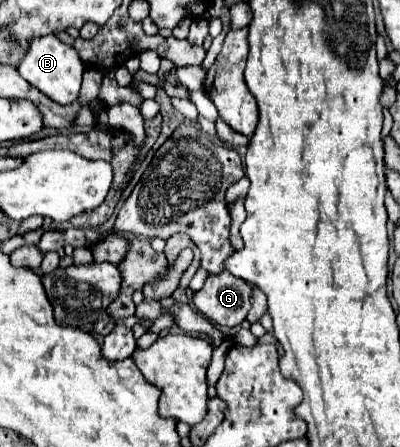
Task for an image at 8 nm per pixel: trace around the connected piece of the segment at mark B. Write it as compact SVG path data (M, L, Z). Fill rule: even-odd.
M48 34L48 36L40 36L40 38L30 40L28 50L22 56L22 60L18 62L16 70L20 72L20 76L26 82L30 82L34 88L38 88L42 94L46 94L54 102L72 104L78 98L78 92L80 92L84 64L80 60L78 52L72 46L60 42L54 34Z

